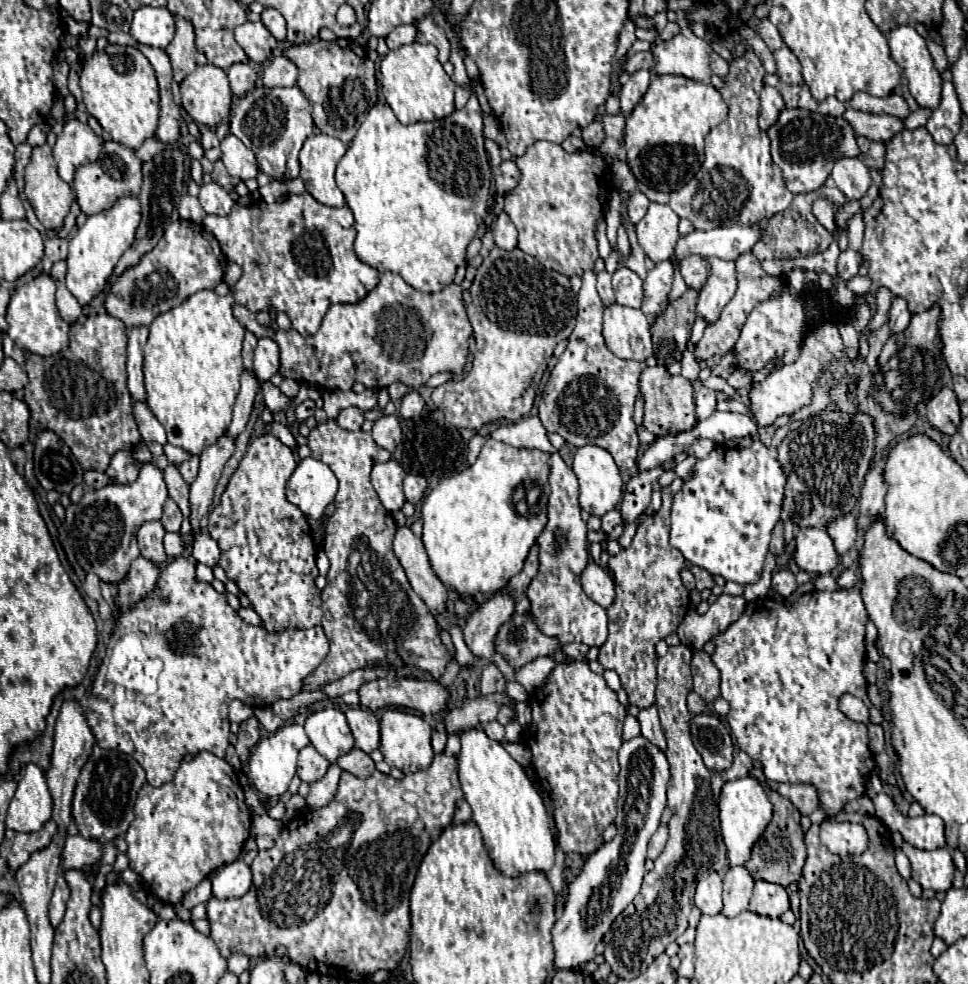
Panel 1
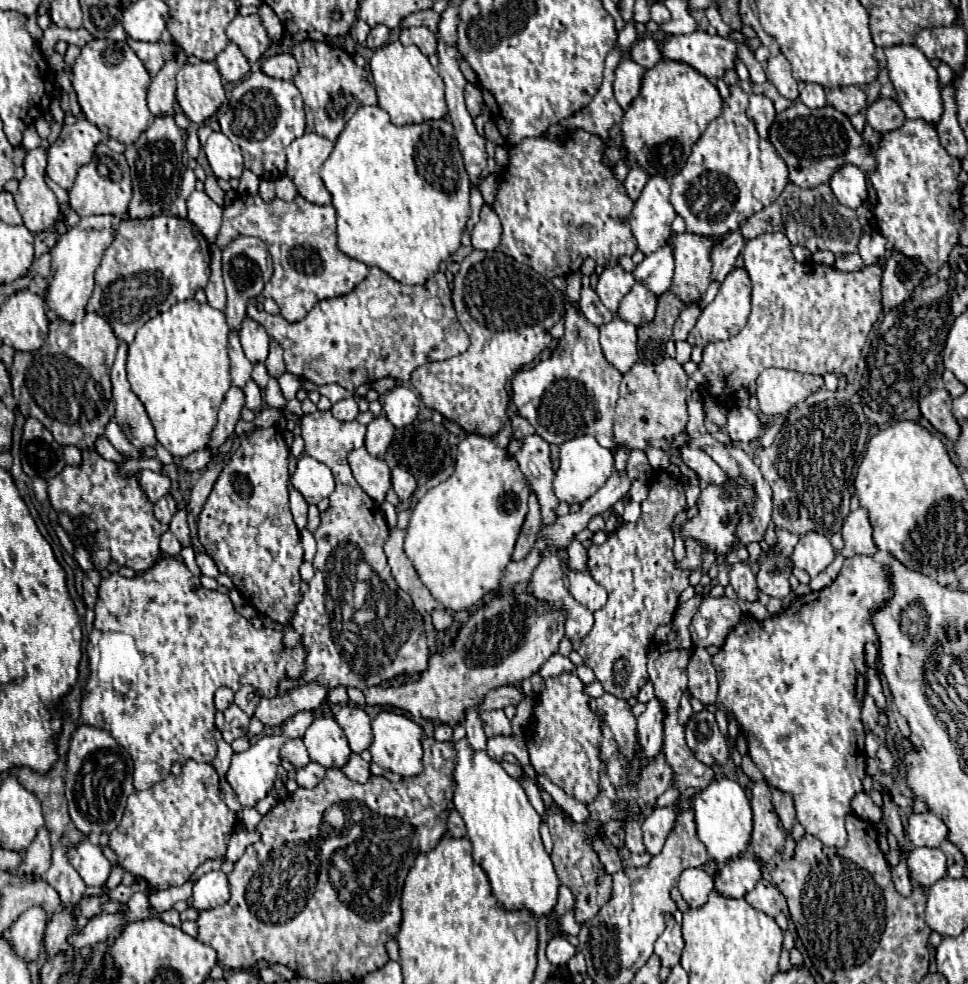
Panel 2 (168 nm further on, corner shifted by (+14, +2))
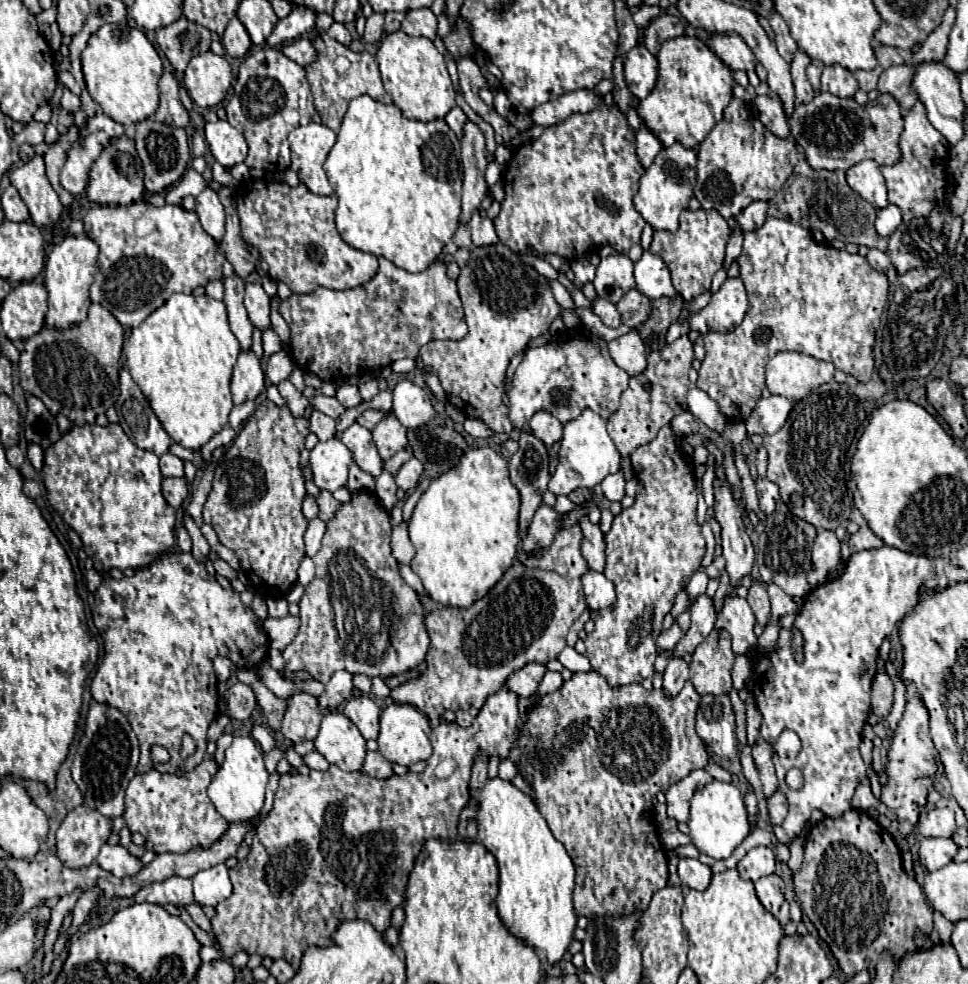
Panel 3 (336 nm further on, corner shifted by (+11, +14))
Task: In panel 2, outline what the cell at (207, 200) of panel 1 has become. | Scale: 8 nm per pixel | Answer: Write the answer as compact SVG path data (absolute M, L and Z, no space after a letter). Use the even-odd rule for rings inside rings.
M192 191L188 197L188 219L212 243L222 223L222 207L216 205L204 191Z

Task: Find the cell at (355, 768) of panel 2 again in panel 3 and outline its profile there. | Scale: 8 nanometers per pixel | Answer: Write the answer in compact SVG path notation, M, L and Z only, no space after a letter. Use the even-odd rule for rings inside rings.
M367 751L363 773L367 773L369 777L387 779L393 775L393 769L391 769L391 763L387 759L383 761L383 755L379 751Z

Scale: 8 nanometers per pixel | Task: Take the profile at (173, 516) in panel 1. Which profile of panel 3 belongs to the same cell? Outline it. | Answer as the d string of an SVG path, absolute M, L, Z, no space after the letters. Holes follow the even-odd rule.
M165 479L163 481L163 497L167 499L167 503L175 509L179 509L183 505L183 501L189 495L189 487L185 479Z

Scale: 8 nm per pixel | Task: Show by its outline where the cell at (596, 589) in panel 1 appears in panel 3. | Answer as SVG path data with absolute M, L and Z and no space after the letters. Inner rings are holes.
M589 571L583 575L583 593L585 593L587 607L591 611L613 607L617 601L613 583L603 573L597 571Z

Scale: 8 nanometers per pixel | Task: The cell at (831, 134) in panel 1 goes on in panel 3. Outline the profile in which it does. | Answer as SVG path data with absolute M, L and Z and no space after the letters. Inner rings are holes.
M819 93L811 103L799 103L789 117L791 137L805 149L805 157L813 169L843 169L859 161L873 159L879 165L899 163L899 135L903 131L903 117L899 103L887 93L879 101L859 105L855 99L841 99L831 93Z

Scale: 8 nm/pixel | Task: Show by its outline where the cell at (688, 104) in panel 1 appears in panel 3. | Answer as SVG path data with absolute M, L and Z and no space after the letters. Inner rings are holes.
M689 35L665 41L657 61L659 79L649 97L639 103L639 115L665 147L671 147L675 141L681 141L685 147L695 147L723 119L723 109L733 99L735 81L731 69L707 49L703 39Z

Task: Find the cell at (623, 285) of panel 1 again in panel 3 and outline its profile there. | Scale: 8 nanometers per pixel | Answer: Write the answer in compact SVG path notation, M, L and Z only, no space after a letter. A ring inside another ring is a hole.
M627 255L603 257L597 267L593 285L599 297L617 303L627 291L635 287L633 261Z

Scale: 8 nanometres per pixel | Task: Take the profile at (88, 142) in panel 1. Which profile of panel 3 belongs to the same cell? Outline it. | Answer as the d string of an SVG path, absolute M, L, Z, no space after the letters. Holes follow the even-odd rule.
M97 113L95 117L91 117L87 127L81 129L77 143L69 151L67 161L61 169L61 187L73 197L79 197L87 187L87 173L99 157L99 149L111 139L123 135L125 127L121 123L115 123L105 113Z

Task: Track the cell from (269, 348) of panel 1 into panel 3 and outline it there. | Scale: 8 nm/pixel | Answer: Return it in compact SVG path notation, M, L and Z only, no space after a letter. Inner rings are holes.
M247 283L247 287L245 287L245 307L247 307L251 323L255 327L259 327L261 331L271 327L269 301L271 301L271 297L263 291L261 283Z

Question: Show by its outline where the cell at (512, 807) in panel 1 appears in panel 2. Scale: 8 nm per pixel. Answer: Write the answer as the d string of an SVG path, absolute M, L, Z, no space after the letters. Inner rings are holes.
M460 739L454 743L456 749L456 767L454 767L454 781L456 781L456 791L454 791L454 807L460 813L460 817L466 823L468 829L468 839L472 841L472 857L474 861L486 871L492 891L496 899L502 903L506 909L528 909L534 913L534 917L540 915L550 915L554 905L556 905L556 895L560 881L554 873L552 861L548 853L544 851L542 839L540 839L540 817L530 805L522 785L512 779L504 767L492 759L486 751L474 751L466 739Z

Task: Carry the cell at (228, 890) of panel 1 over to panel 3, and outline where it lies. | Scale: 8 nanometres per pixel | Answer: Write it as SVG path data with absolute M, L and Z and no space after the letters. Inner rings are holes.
M215 865L211 869L199 871L193 877L193 899L195 903L207 907L215 907L219 903L223 903L227 897L231 895L231 881L227 875L227 867Z

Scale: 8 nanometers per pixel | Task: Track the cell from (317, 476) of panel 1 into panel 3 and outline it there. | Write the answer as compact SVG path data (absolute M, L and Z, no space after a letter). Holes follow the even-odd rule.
M337 439L317 443L311 451L311 471L315 485L327 491L335 491L347 485L349 465L353 463L353 453Z

